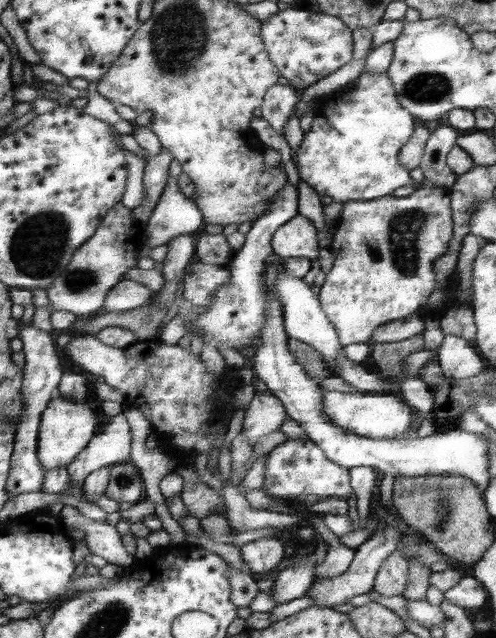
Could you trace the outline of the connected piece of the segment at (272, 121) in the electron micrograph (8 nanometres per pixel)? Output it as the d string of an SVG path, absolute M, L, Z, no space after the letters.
M272 85L264 93L263 104L260 105L258 116L266 120L270 126L283 138L281 131L284 121L291 113L296 102L295 90L288 85Z

